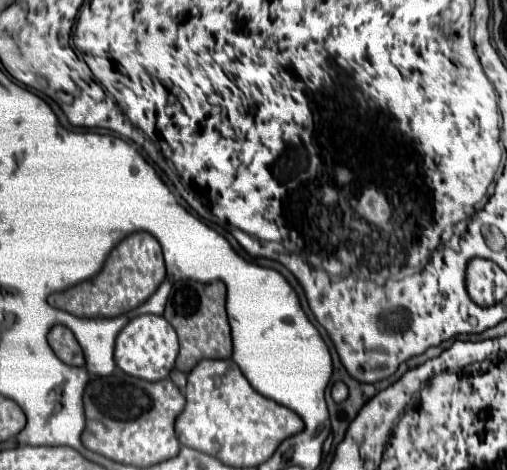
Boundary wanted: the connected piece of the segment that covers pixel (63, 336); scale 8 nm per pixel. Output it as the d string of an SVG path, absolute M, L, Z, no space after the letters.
M62 325L52 327L52 331L48 335L48 343L64 363L74 365L74 367L84 367L86 365L84 353L82 353L74 333L68 327L62 327Z

